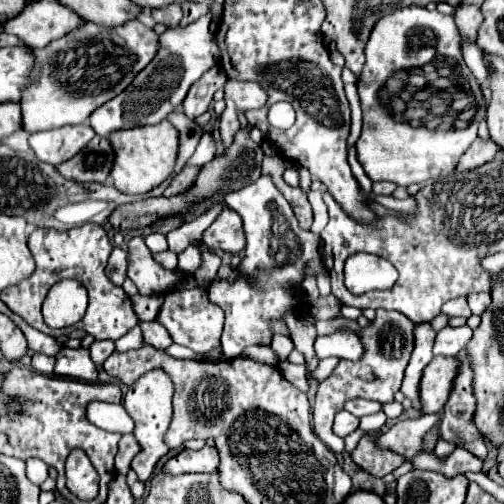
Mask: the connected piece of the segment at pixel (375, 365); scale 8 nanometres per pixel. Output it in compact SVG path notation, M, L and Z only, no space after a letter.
M377 310L377 318L371 322L371 326L361 330L361 342L365 346L363 360L361 362L341 360L339 366L331 372L331 376L319 384L313 404L313 430L333 452L345 450L343 438L333 432L333 418L337 412L343 410L347 398L365 398L381 404L393 402L395 392L399 392L401 388L403 372L413 350L413 328L415 324L399 312Z

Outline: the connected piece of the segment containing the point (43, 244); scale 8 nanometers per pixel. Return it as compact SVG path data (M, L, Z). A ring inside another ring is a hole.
M87 222L83 226L77 226L77 228L71 228L71 230L65 230L65 232L57 232L53 228L37 228L29 236L29 250L31 250L31 254L37 262L35 272L27 280L23 280L23 282L19 282L19 284L15 284L15 286L1 292L1 300L15 314L25 318L27 324L31 324L33 328L37 328L37 330L41 330L49 336L63 336L71 330L85 330L95 340L113 340L113 342L117 342L133 326L139 324L139 320L133 312L129 296L123 292L123 288L111 284L109 278L105 276L105 266L107 266L109 254L113 250L113 242L109 240L103 226ZM65 278L79 280L87 288L89 306L87 306L85 316L77 324L73 324L69 328L53 330L43 322L41 304L43 304L45 294L49 292L49 288L53 284L57 284L59 280L65 280Z

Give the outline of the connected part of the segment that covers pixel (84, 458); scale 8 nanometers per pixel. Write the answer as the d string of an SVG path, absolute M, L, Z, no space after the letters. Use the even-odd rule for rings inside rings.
M73 450L65 462L67 488L81 500L93 500L97 496L97 470L91 466L89 456L83 450Z

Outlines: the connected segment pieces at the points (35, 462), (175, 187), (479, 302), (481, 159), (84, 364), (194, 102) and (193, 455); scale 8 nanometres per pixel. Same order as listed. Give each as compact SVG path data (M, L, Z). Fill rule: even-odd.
M29 458L27 462L27 478L33 482L33 484L43 484L45 480L47 480L47 464L43 462L43 460L39 460L39 458Z
M185 166L173 180L171 180L171 184L165 188L165 192L163 192L163 196L165 198L171 198L171 196L175 196L175 194L179 194L179 192L183 192L195 178L197 178L197 174L199 174L199 168L193 168L193 166Z
M479 292L479 294L469 294L467 296L469 300L469 308L475 316L481 316L487 308L489 308L489 302L491 302L491 294L489 292Z
M477 138L477 140L473 142L473 146L461 156L457 170L469 170L469 168L481 166L481 164L493 160L495 152L497 152L497 146L493 146L491 140L481 140L481 138Z
M63 346L55 354L55 374L65 378L77 378L85 382L97 382L97 366L89 358L85 348L67 348Z
M221 68L207 70L191 88L189 94L185 96L183 102L183 112L185 116L195 122L203 112L209 110L209 104L213 100L213 94L227 82L227 76Z
M203 446L201 450L181 450L177 456L167 460L165 472L187 474L187 472L215 472L219 466L219 452L215 446Z

